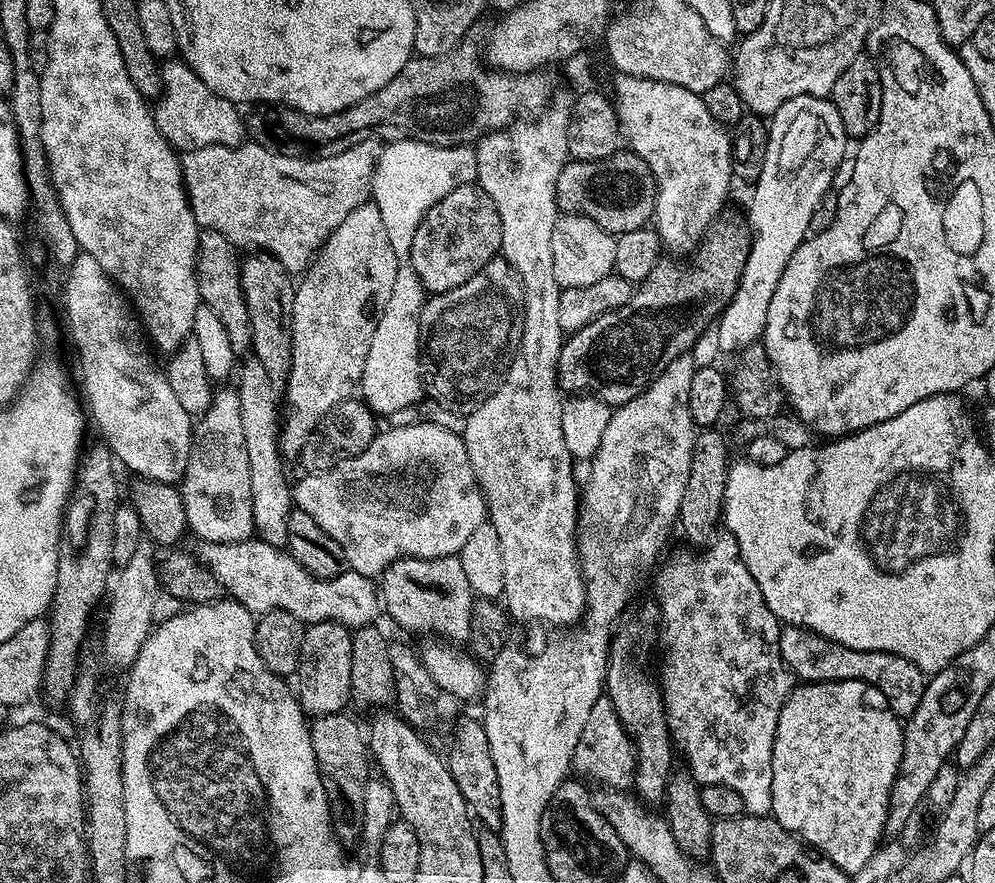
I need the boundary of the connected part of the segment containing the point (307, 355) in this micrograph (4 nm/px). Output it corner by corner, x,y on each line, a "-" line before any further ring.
369,202
359,204
350,210
350,214
346,214
346,218
342,218
340,225
324,241
314,262
309,263
299,277
300,285
297,288
295,285
290,300
292,365
288,382
282,388
282,423
278,428
280,450
285,457
299,457
324,415
357,391
370,338
376,329
377,315
390,298
390,290
394,290
397,266
390,238
386,238
386,226
382,226
382,214
378,214
376,204

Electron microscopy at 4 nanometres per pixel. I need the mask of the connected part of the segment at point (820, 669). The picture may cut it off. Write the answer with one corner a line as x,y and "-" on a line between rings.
791,626
780,629
780,653
789,672
801,681
821,684
827,680
857,680
882,690
886,702
898,717
912,716
914,710
918,710
918,702
922,702
925,673
920,672
914,662
898,654
850,650
838,642
827,640
825,636
816,635
808,628

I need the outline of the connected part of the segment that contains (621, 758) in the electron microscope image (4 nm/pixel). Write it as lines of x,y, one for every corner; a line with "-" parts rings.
607,694
600,695
598,702
594,702
594,710
590,710
586,726
582,726
582,738
578,738
578,746
574,746
572,768
577,777
585,781
593,780
596,786
608,790
628,790
633,787
636,778
636,750

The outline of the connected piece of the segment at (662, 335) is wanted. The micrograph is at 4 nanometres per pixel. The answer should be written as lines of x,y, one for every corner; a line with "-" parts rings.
722,221
713,223
700,241
699,248
694,252
696,261
692,268
683,268
676,260
661,259
654,270
650,270
648,277
639,281
626,314
608,312
565,339
564,349
560,351
560,365
556,368
557,381
565,393
596,396
610,406
625,404
638,398
638,394
642,394
648,385
655,382
671,360
685,355
691,349
705,328
719,317
737,292
749,256
751,233
747,225
741,221

